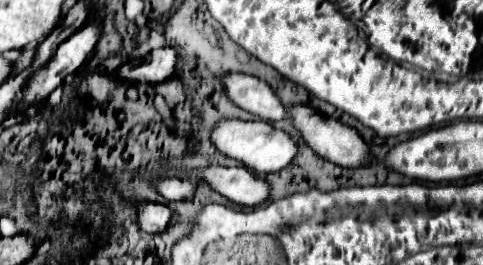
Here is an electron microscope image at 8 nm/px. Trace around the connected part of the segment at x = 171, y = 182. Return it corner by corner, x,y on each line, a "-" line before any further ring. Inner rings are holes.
160,177
154,183
154,189
166,199
166,201
182,201
194,197
194,185
190,181
182,181
176,177

